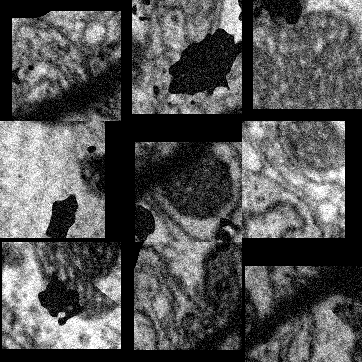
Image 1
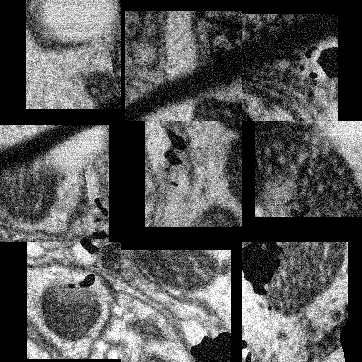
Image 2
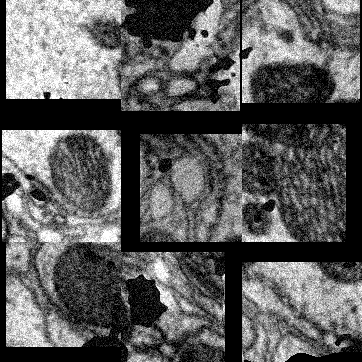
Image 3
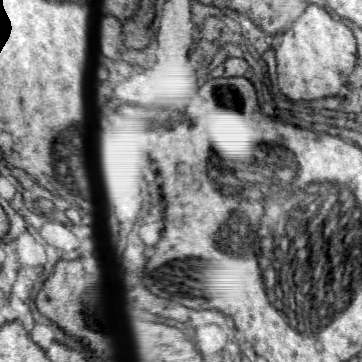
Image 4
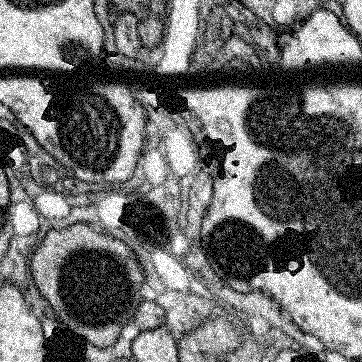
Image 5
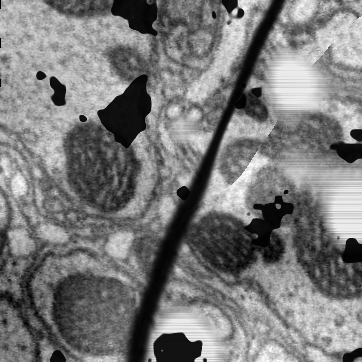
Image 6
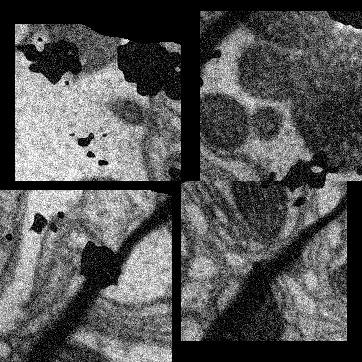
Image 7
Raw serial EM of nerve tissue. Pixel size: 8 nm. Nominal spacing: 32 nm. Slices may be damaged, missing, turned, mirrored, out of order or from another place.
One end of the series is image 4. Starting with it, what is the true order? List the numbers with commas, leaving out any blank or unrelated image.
4, 2, 1, 5, 6, 3, 7

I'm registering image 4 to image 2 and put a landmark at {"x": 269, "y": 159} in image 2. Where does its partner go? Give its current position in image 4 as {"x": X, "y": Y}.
{"x": 278, "y": 222}

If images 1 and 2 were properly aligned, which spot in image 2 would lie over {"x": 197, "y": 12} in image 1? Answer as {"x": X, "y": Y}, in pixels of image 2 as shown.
{"x": 141, "y": 37}

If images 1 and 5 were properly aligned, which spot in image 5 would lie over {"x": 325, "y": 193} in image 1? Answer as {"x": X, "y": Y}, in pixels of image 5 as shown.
{"x": 253, "y": 305}

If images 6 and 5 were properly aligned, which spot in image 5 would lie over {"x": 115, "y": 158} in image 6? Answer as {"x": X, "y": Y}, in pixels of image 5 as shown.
{"x": 100, "y": 118}

